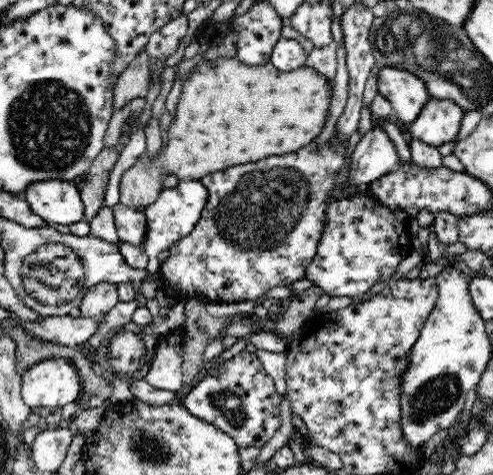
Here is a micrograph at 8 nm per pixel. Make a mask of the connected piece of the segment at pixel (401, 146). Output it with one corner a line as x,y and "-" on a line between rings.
392,109
389,116
385,119
374,119
374,126
378,126
386,132
395,145
400,163
411,164
412,151
410,143
413,141
410,133
411,123
404,123
396,116
396,110

